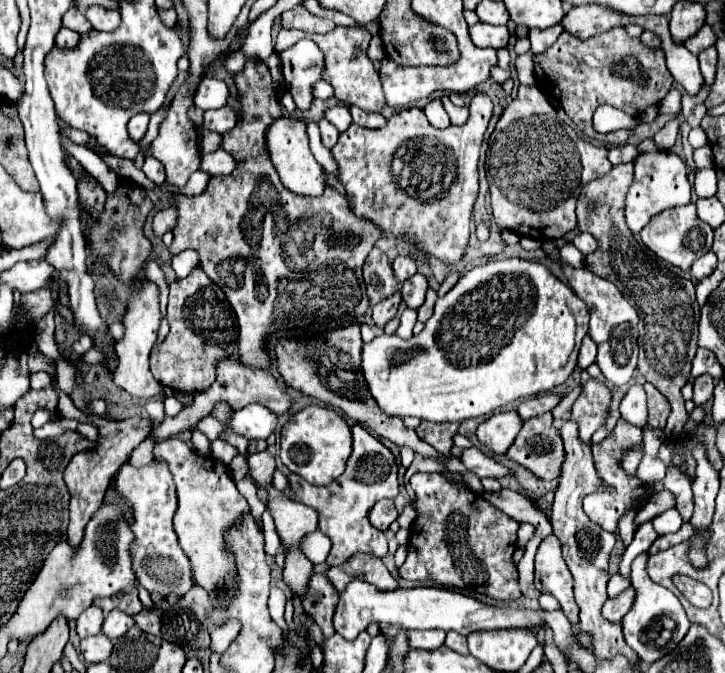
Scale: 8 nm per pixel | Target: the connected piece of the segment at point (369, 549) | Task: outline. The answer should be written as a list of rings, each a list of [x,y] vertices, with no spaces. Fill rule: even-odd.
[[[362,425],[352,427],[352,437],[354,437],[354,451],[348,461],[348,469],[344,471],[344,475],[340,479],[336,479],[334,483],[330,483],[326,487],[318,487],[318,485],[310,485],[300,475],[292,473],[288,477],[292,489],[284,491],[290,499],[316,507],[318,517],[320,517],[320,531],[332,539],[332,551],[328,555],[328,565],[340,565],[356,553],[370,553],[380,559],[388,553],[388,541],[382,531],[378,531],[376,527],[370,525],[366,507],[370,505],[370,509],[372,509],[372,505],[376,501],[398,495],[398,465],[396,465],[394,455],[376,437],[372,437]],[[374,453],[380,453],[380,457],[386,459],[386,465],[390,471],[384,471],[382,477],[376,477],[372,481],[364,481],[364,479],[360,479],[360,465],[364,459],[374,457]]]

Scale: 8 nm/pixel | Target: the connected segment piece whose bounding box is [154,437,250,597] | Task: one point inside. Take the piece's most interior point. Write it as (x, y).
(208, 501)

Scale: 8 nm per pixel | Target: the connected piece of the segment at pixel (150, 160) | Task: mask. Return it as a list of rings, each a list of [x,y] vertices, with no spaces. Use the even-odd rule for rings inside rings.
[[[146,157],[142,171],[146,173],[146,177],[150,181],[154,181],[156,185],[162,185],[166,181],[166,173],[164,173],[164,165],[160,161],[156,161],[154,157]]]

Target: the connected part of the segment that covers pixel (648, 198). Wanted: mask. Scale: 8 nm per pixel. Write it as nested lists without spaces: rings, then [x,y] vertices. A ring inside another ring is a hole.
[[[656,151],[656,153],[640,153],[634,161],[634,179],[628,189],[626,197],[626,221],[630,231],[636,235],[642,231],[642,227],[658,213],[670,207],[688,205],[692,195],[692,187],[688,183],[686,165],[684,161],[670,153],[670,151]]]

